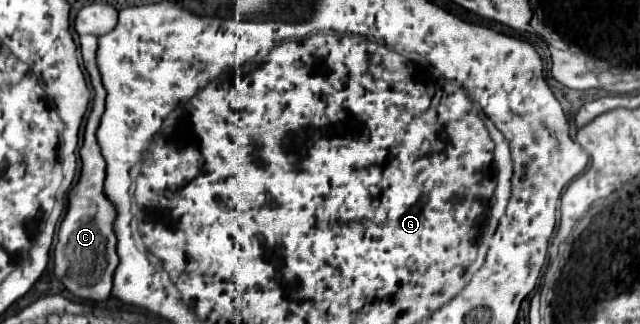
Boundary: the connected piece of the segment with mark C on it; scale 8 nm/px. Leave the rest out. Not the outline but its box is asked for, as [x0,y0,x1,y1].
[55,34,119,300]

